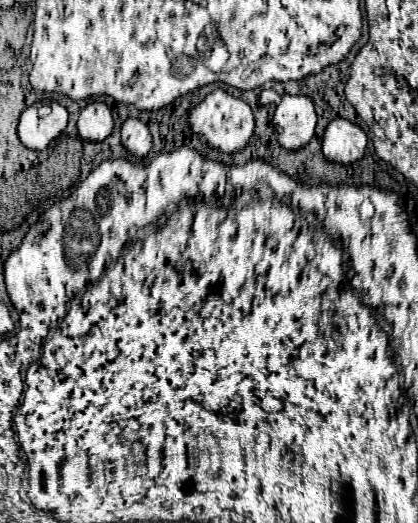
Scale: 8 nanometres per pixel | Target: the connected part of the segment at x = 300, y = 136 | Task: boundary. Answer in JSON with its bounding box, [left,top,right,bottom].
[273,95,317,151]

